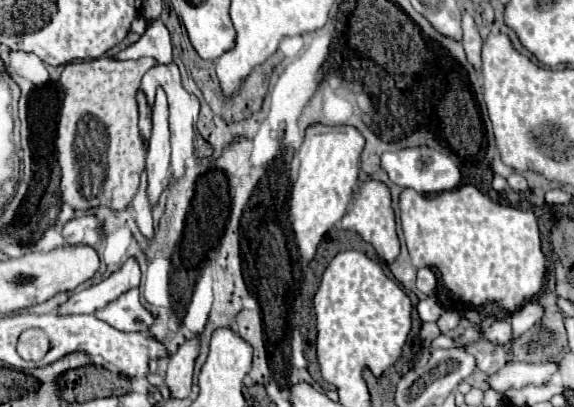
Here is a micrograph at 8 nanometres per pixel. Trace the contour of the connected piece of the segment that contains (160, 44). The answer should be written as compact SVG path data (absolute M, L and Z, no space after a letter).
M147 20L145 32L129 44L123 52L115 54L121 60L127 58L141 58L141 56L151 56L157 62L167 64L171 60L171 40L165 24L161 20Z

